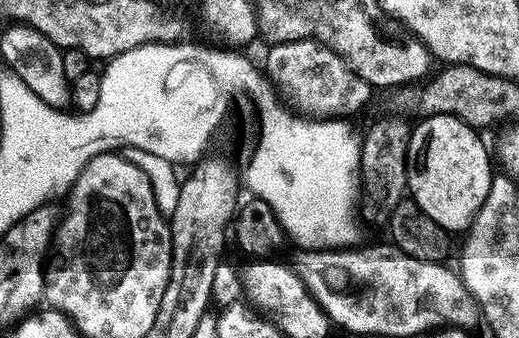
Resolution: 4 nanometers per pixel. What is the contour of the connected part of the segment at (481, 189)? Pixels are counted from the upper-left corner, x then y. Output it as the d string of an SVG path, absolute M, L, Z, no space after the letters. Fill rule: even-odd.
M434 113L421 121L424 122L416 130L413 128L408 138L407 192L445 231L464 229L475 219L492 189L489 146L487 149L480 142L477 130L457 117Z

